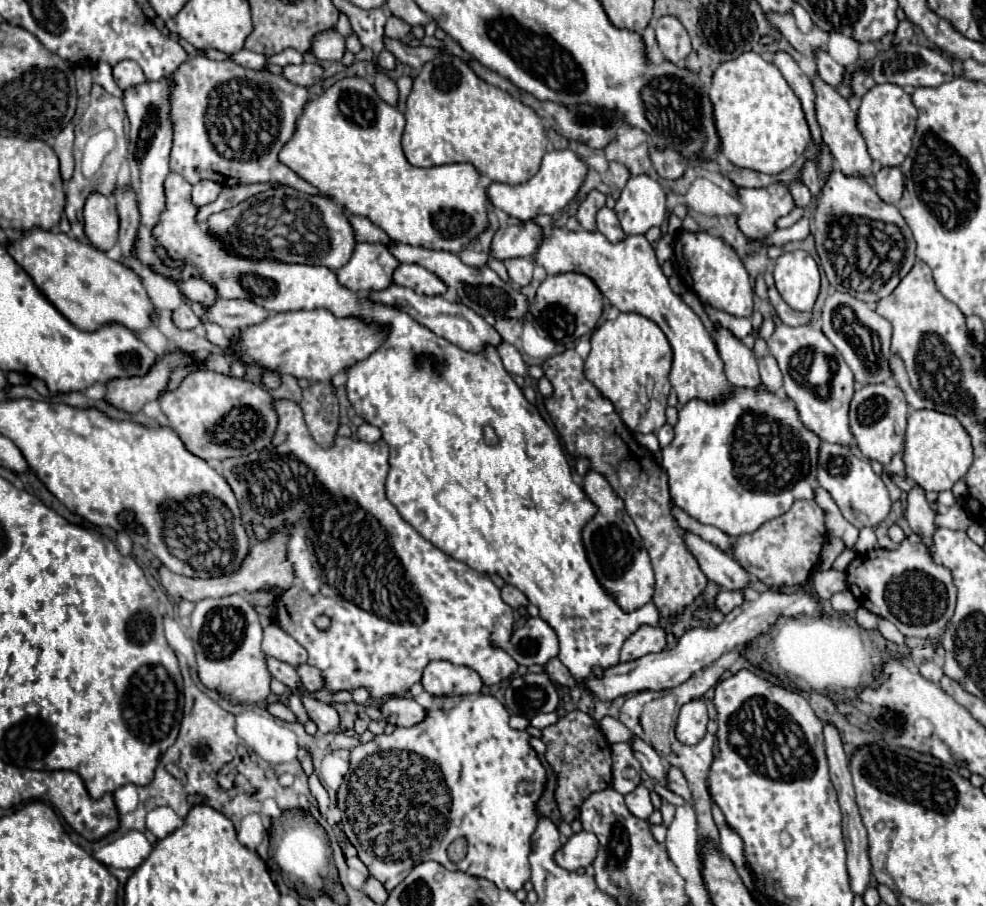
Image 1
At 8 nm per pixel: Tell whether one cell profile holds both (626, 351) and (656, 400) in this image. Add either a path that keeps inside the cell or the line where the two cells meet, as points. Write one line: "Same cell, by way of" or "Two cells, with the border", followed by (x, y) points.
Same cell, by way of (639, 366), (652, 370), (658, 387)

